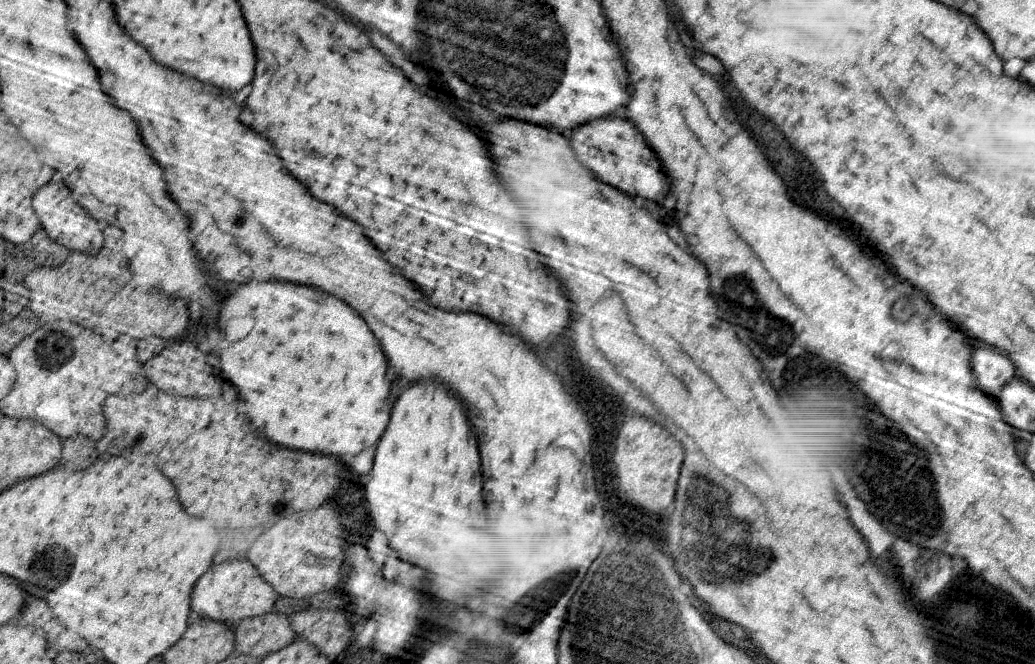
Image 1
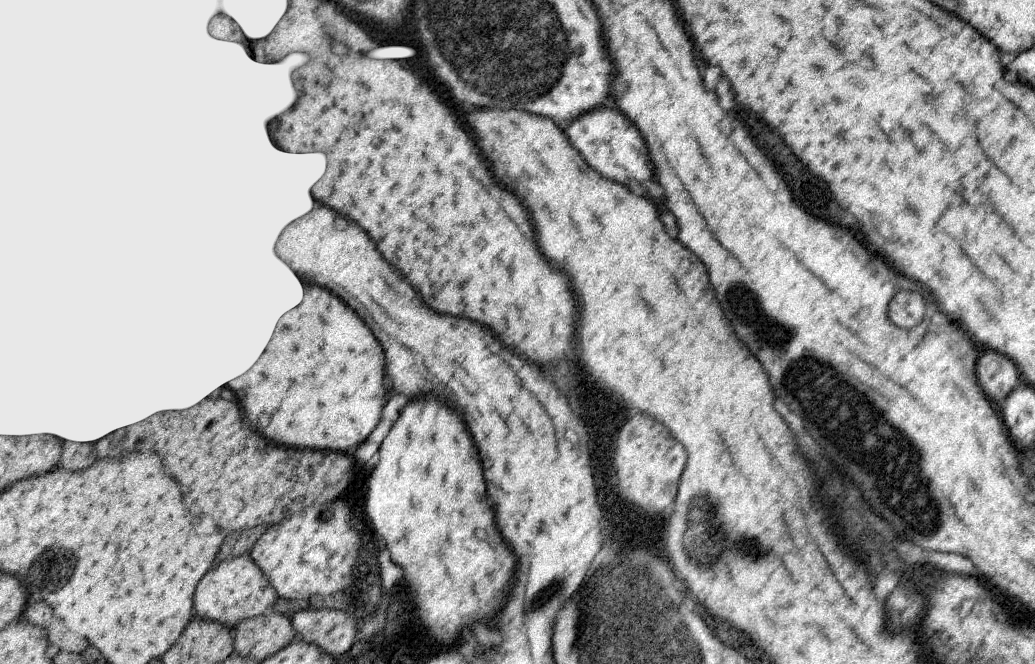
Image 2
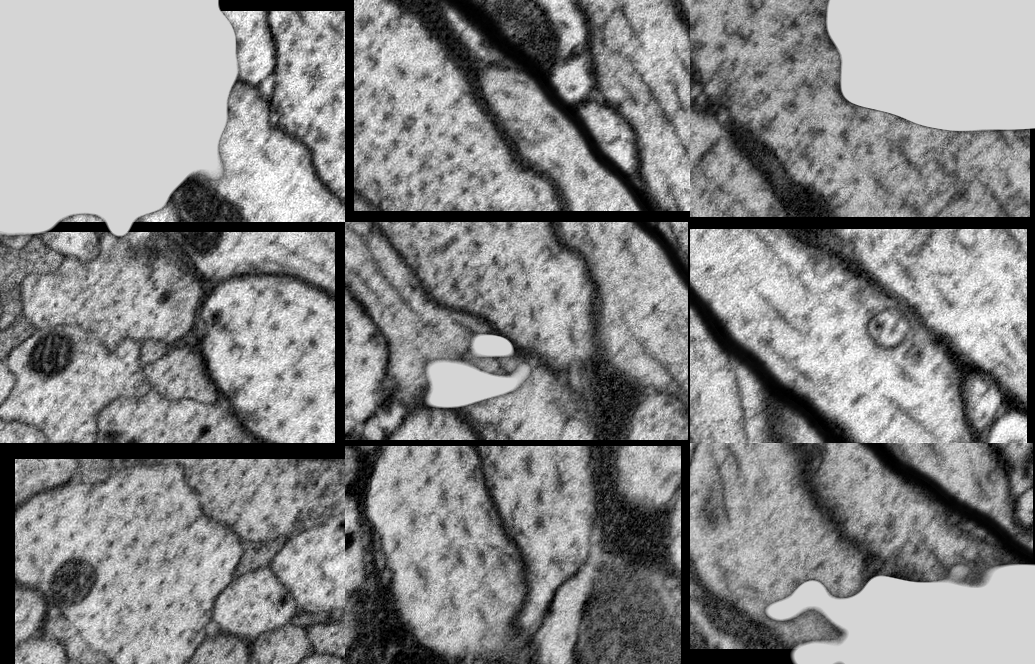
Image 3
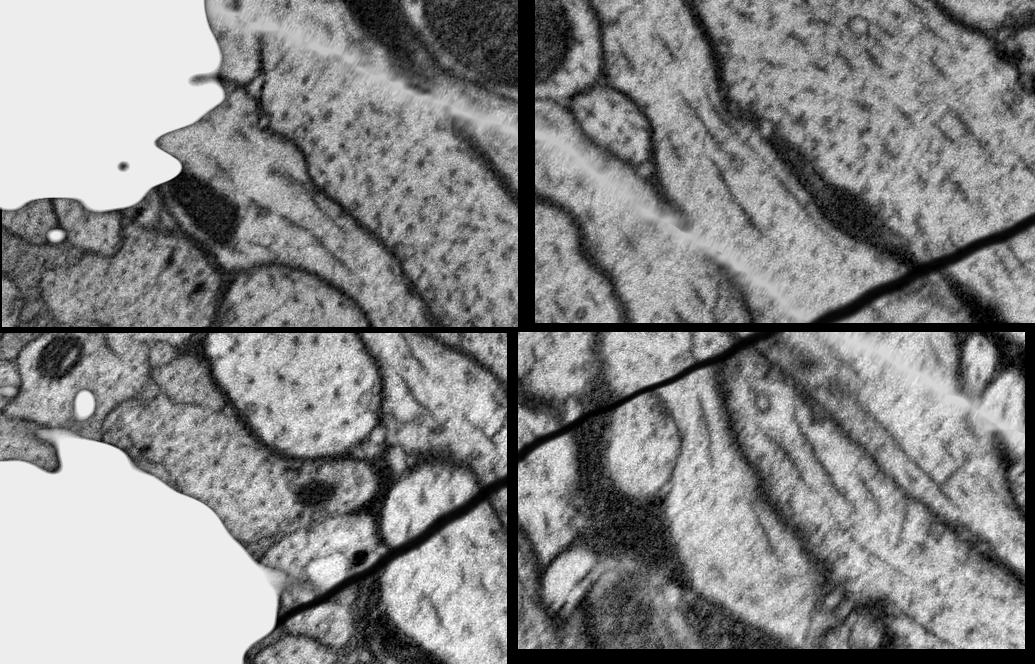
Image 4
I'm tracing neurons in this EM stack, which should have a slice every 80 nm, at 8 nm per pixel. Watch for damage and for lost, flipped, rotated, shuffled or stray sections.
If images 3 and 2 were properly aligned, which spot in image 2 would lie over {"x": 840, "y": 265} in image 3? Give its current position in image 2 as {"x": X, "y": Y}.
{"x": 859, "y": 247}

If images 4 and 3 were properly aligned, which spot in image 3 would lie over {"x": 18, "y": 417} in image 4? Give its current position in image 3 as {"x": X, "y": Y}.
{"x": 13, "y": 416}

